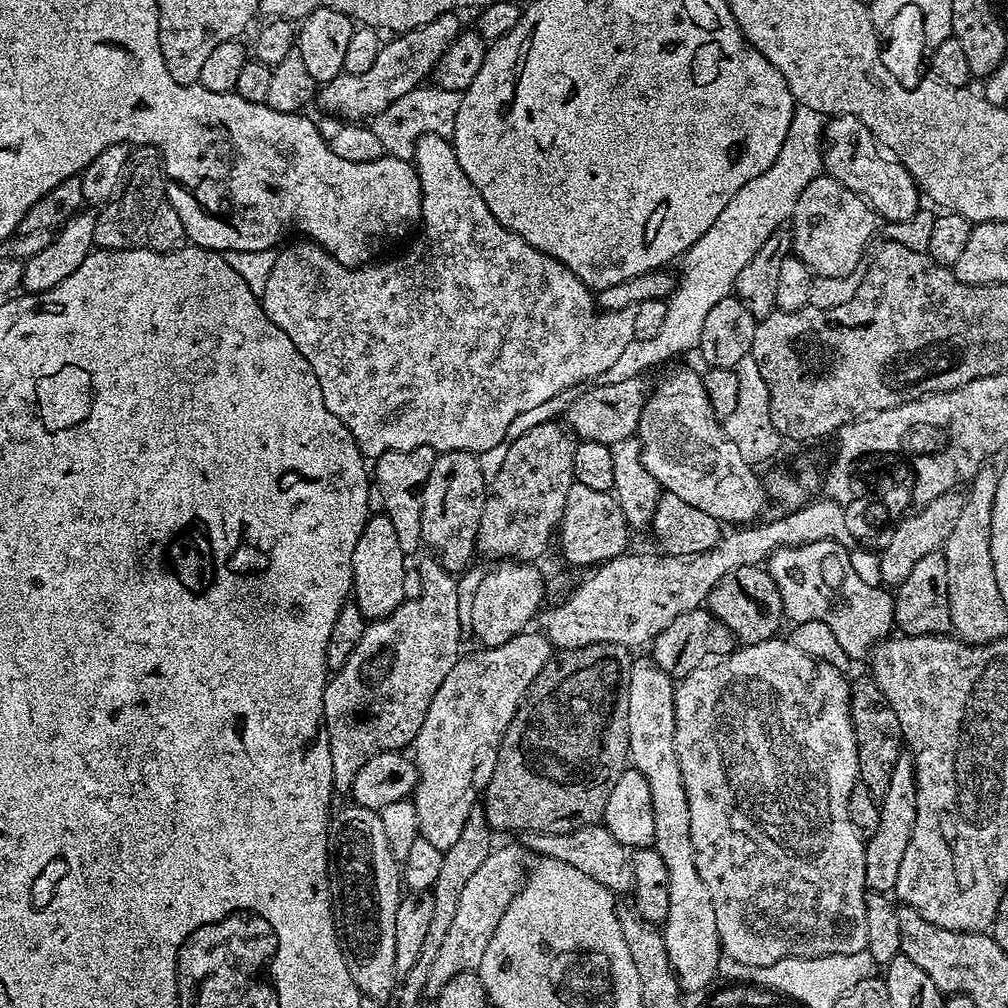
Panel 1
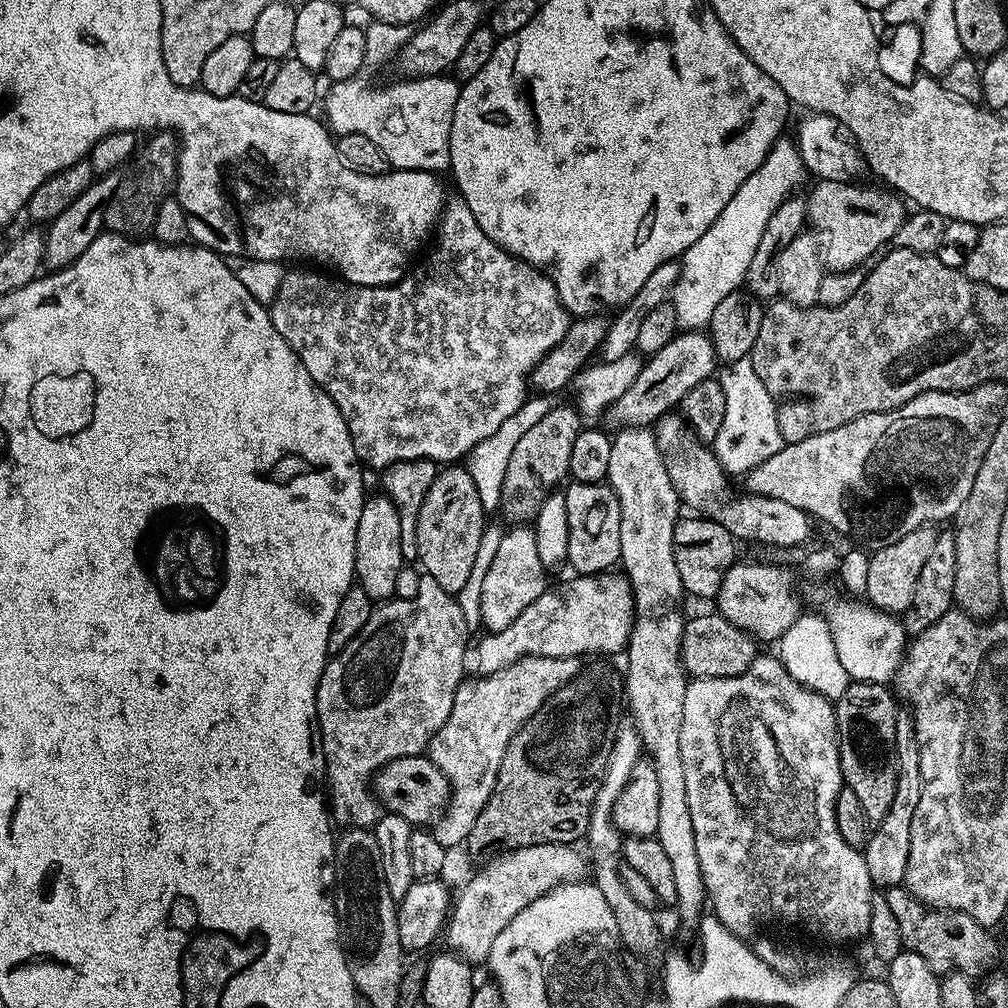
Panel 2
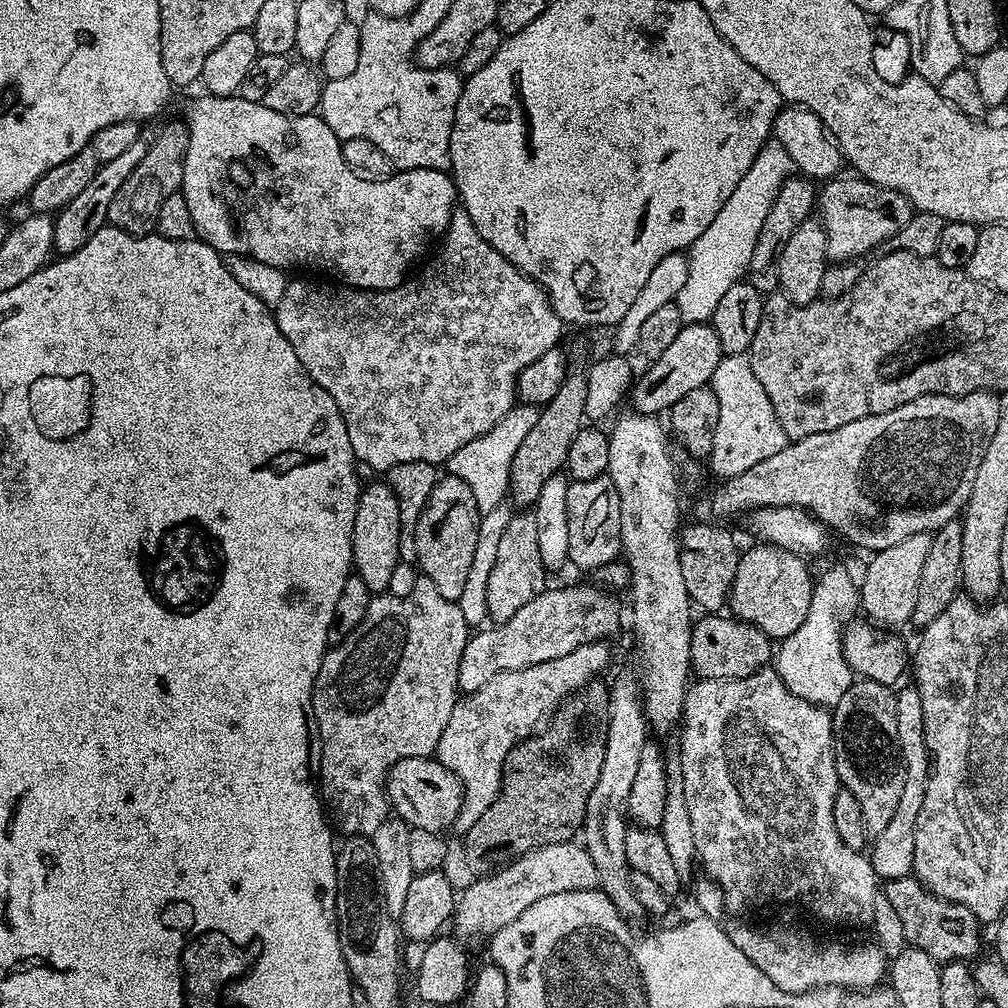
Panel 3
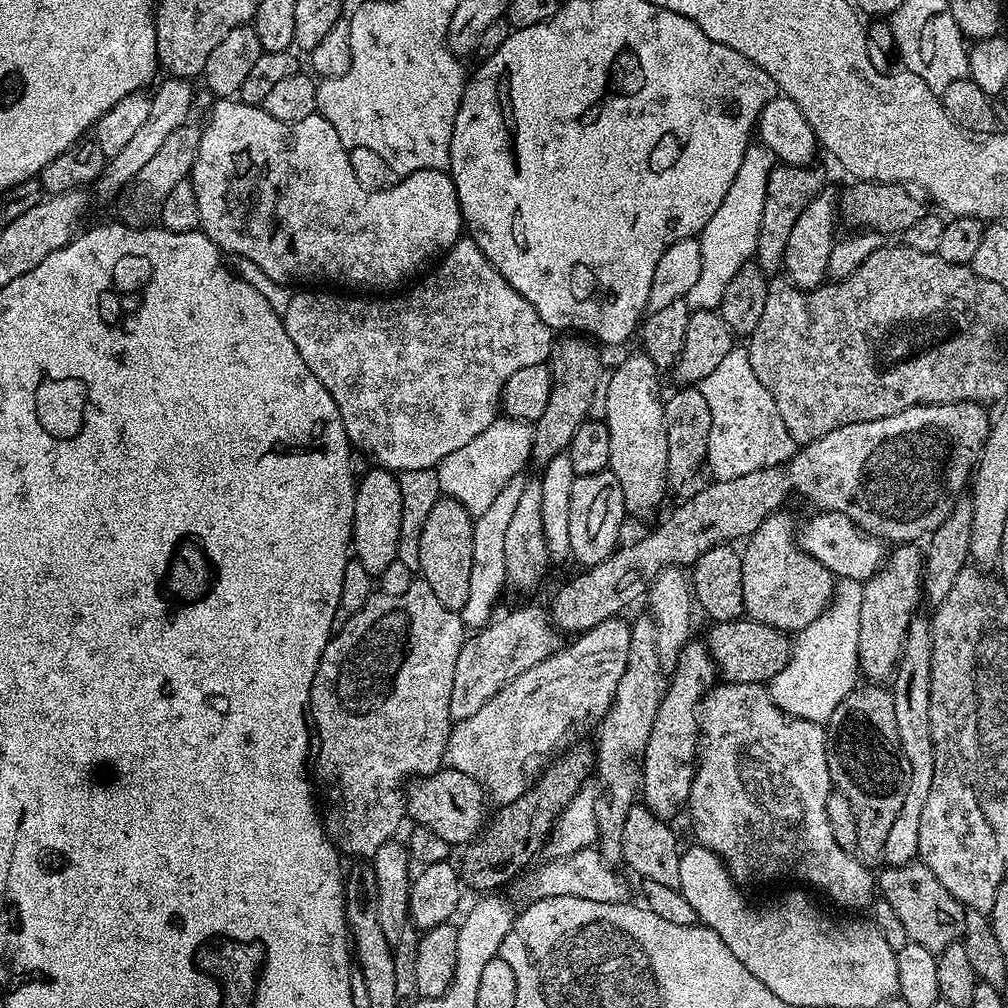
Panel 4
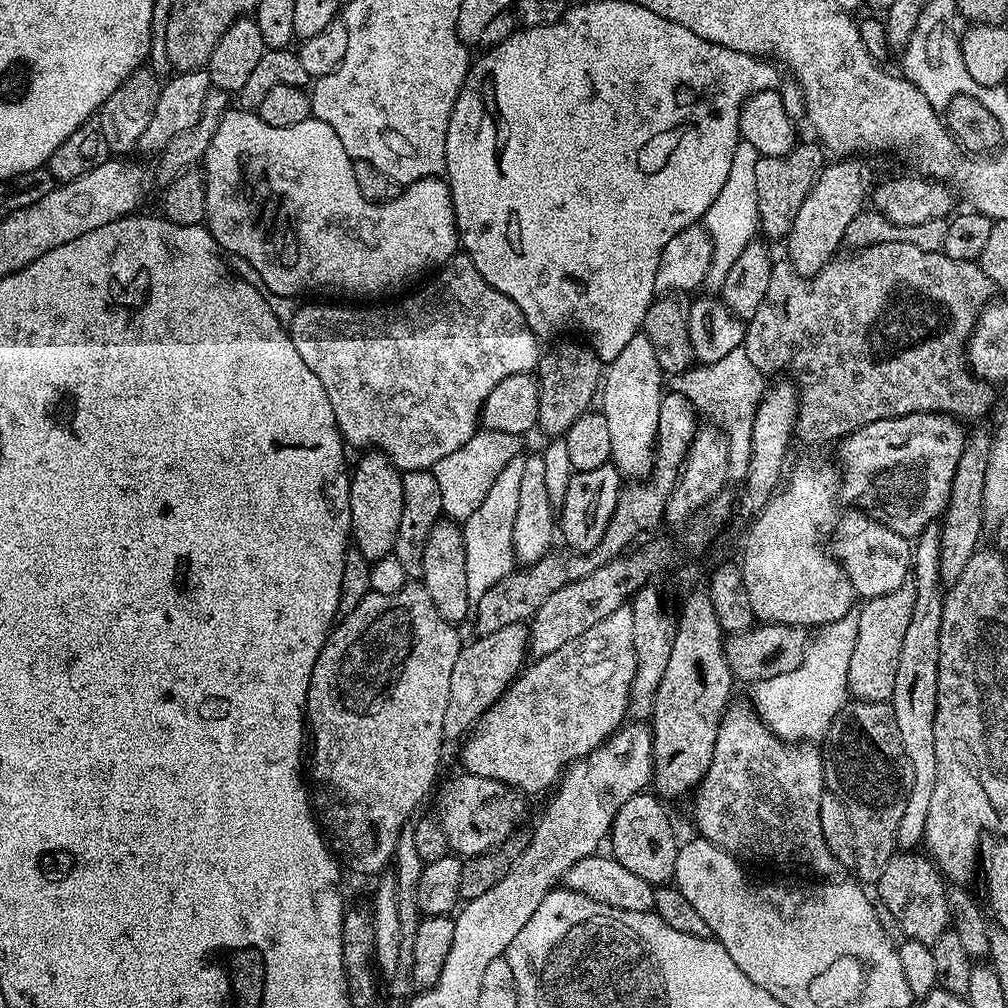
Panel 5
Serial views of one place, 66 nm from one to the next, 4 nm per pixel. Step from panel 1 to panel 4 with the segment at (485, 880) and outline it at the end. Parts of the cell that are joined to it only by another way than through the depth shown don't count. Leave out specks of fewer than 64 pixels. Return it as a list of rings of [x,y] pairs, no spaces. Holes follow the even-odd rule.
[[[599,847],[583,848],[569,856],[558,856],[548,858],[543,861],[545,864],[537,866],[533,872],[531,870],[523,873],[524,881],[520,884],[520,892],[525,896],[525,901],[531,902],[542,898],[586,898],[589,902],[610,902],[611,904],[623,904],[629,899],[628,884],[619,876],[617,869],[608,865],[600,854]]]

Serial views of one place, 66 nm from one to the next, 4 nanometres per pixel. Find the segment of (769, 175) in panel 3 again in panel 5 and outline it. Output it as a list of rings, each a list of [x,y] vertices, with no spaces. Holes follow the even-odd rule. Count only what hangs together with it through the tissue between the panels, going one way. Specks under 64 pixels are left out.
[[[740,141],[734,150],[734,162],[730,162],[730,175],[727,176],[718,198],[714,198],[714,206],[710,206],[710,210],[704,215],[702,224],[708,229],[714,246],[714,254],[706,281],[707,287],[716,288],[712,290],[723,289],[726,274],[730,270],[730,266],[734,266],[738,254],[742,254],[742,250],[746,250],[749,242],[757,239],[760,215],[758,214],[756,171],[760,157],[760,152],[754,150],[754,146],[750,146],[750,142]]]

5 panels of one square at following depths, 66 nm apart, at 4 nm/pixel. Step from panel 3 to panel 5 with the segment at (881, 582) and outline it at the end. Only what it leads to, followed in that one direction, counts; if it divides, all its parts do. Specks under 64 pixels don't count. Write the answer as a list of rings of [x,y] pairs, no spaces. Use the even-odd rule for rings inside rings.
[[[911,582],[903,584],[890,594],[882,594],[873,600],[864,600],[859,609],[858,638],[854,642],[854,654],[850,654],[848,671],[848,690],[855,699],[870,702],[891,701],[894,694],[894,678],[898,674],[898,654],[902,654],[902,638],[910,623],[910,614],[914,614],[914,586]]]

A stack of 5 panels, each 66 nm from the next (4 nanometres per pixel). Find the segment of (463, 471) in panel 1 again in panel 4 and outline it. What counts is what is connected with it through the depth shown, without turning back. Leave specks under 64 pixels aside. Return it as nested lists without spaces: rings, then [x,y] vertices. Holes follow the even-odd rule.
[[[442,498],[430,510],[426,518],[426,526],[422,526],[422,538],[418,538],[418,562],[420,563],[419,575],[428,583],[430,590],[442,606],[460,612],[466,606],[466,597],[470,594],[470,566],[474,566],[474,518],[462,506],[462,502]]]

